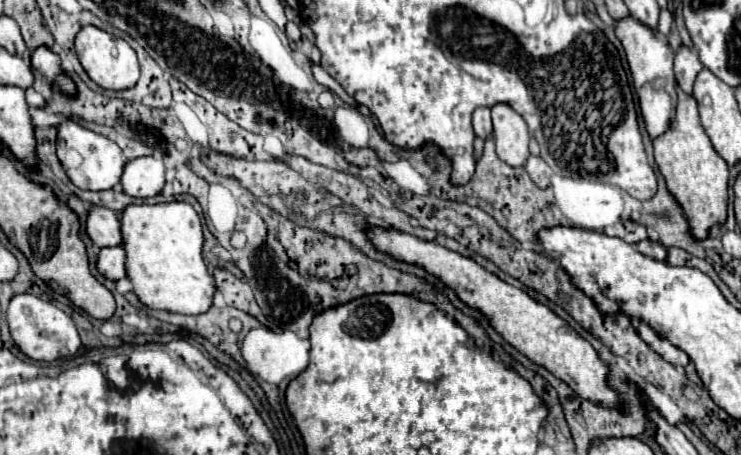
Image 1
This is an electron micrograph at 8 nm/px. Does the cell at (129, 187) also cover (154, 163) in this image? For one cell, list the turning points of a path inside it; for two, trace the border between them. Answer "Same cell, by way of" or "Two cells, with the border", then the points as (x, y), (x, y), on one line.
Same cell, by way of (146, 179)

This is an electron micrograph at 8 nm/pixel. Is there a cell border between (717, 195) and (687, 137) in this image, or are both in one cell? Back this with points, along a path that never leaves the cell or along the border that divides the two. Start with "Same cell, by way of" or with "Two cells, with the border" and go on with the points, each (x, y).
Same cell, by way of (713, 186), (697, 172)

